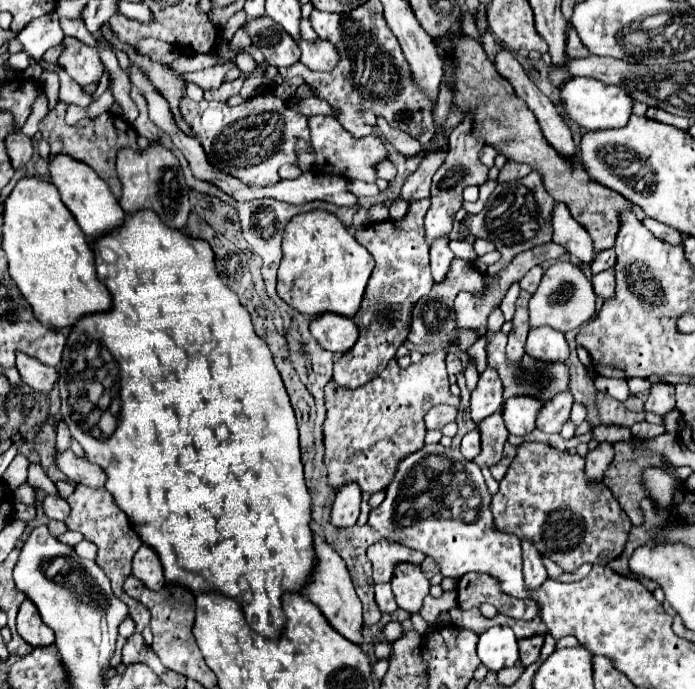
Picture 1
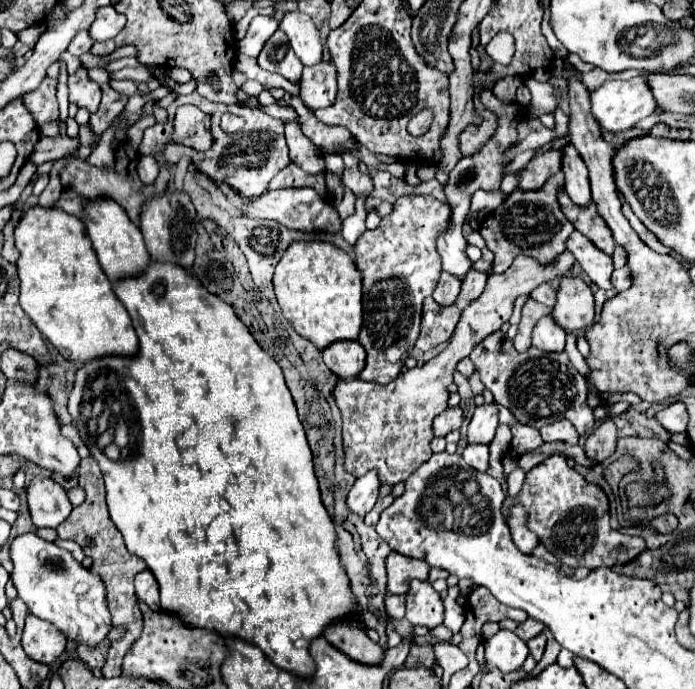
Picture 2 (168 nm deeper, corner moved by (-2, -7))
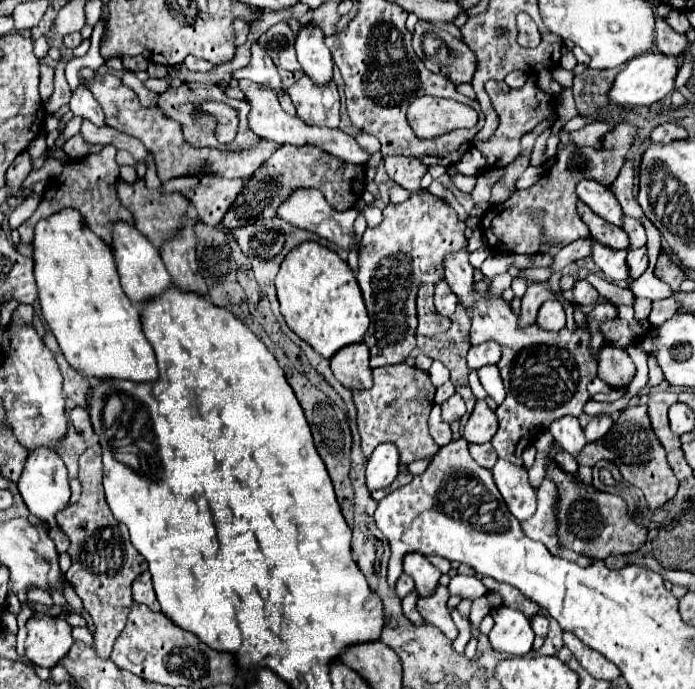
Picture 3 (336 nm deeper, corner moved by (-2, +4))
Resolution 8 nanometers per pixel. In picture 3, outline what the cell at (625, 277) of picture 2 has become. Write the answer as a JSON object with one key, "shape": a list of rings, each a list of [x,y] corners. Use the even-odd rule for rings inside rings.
{"shape":[[[646,246],[634,248],[628,252],[628,266],[630,266],[630,278],[640,278],[648,268],[648,254]]]}

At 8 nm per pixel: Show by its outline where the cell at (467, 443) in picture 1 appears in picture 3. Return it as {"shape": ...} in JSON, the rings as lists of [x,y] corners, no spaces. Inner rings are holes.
{"shape":[[[486,442],[486,444],[472,444],[470,446],[470,454],[482,468],[492,468],[496,464],[496,460],[498,460],[498,456],[496,456],[496,452],[494,452],[490,442]]]}

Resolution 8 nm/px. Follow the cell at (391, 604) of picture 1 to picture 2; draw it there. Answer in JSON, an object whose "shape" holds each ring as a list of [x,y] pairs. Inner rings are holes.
{"shape":[[[388,595],[384,603],[386,603],[386,613],[390,619],[404,617],[404,595]]]}

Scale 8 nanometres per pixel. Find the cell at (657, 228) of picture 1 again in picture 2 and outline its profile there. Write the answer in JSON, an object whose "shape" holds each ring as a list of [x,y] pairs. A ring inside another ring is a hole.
{"shape":[[[622,205],[622,213],[624,213],[624,217],[630,221],[630,225],[632,225],[632,229],[638,233],[638,237],[640,237],[646,245],[650,245],[650,249],[654,249],[656,253],[672,253],[670,247],[666,249],[666,247],[658,241],[658,237],[654,237],[654,235],[638,221],[638,217],[634,215],[634,211],[632,211],[628,205]]]}

